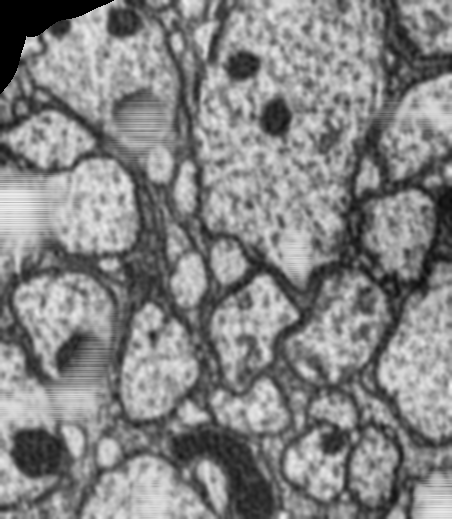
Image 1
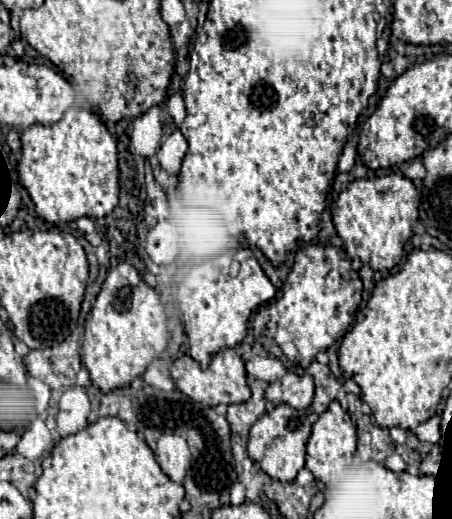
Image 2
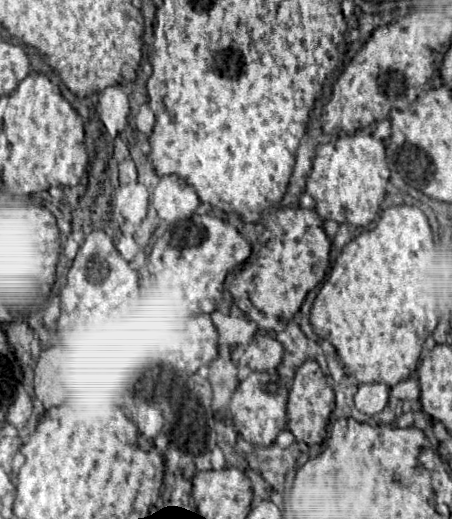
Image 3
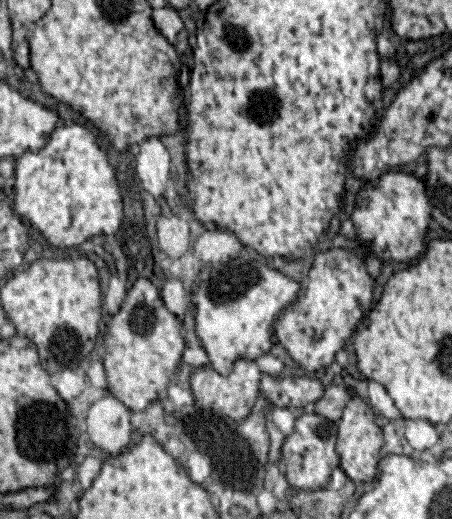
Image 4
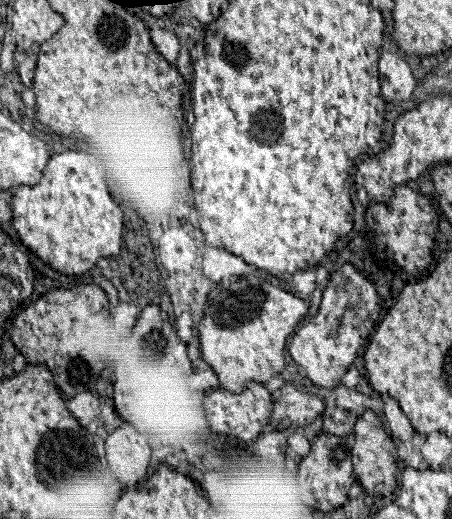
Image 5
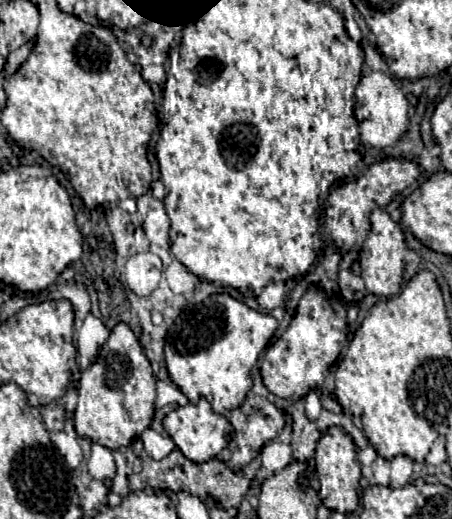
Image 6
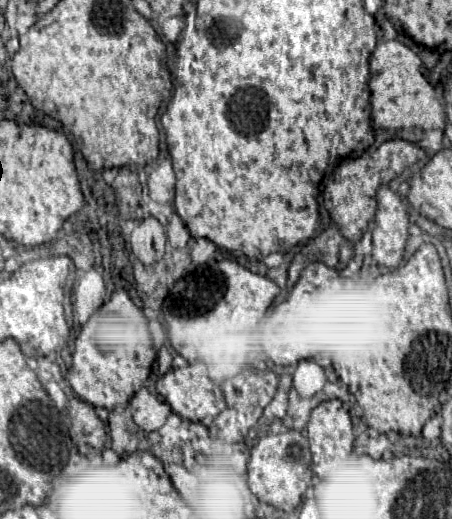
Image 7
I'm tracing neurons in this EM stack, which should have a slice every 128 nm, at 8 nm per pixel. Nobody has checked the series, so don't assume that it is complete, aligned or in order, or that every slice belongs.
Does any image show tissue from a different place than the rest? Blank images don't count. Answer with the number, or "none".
none

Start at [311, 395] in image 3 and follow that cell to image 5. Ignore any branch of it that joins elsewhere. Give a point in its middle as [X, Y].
[375, 457]

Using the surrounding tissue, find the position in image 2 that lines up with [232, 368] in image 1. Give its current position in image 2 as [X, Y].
[202, 337]

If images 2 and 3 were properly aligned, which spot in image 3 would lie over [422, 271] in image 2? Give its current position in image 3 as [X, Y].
[396, 226]

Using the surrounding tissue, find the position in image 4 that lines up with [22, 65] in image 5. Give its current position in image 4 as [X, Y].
[21, 37]

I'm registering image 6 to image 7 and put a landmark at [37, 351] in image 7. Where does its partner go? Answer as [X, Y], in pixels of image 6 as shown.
[38, 399]

